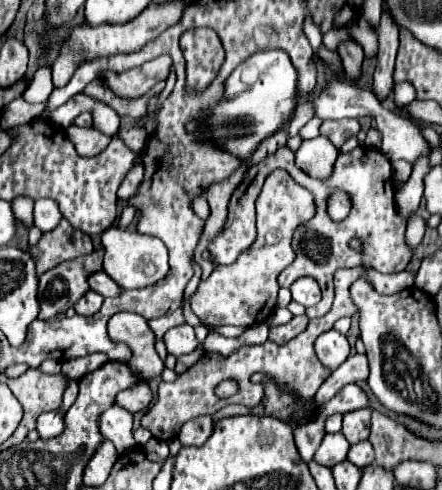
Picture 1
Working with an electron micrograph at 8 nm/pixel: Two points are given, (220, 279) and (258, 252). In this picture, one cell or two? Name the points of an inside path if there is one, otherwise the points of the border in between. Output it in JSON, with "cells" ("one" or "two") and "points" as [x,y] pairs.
{"cells":"one","points":[[244,273]]}

